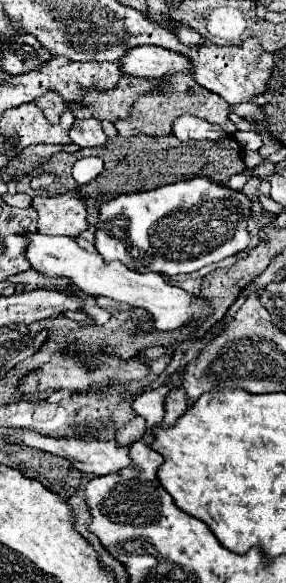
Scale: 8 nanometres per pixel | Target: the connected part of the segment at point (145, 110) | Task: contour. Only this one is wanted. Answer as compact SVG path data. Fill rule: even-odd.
M170 73L170 75L166 75L166 81L168 81L168 87L166 87L168 95L150 95L150 97L138 99L134 103L134 109L132 109L130 117L114 123L122 137L132 137L132 135L160 137L160 135L168 135L172 131L174 119L184 115L184 113L206 119L208 123L216 123L228 133L236 133L236 129L238 129L236 123L232 123L228 119L230 105L226 101L222 101L222 97L218 97L216 93L210 93L208 89L202 89L198 83L194 83L194 77L190 77L190 73Z

